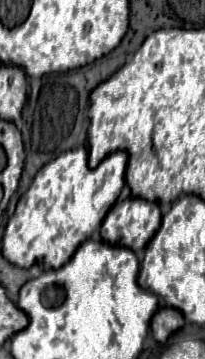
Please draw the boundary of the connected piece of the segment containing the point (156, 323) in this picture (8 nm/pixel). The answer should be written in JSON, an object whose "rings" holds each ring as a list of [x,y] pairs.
{"rings":[[[162,307],[154,313],[152,317],[152,335],[158,343],[166,343],[168,337],[172,333],[176,333],[178,329],[184,327],[184,317],[178,309],[172,309],[172,307]]]}

